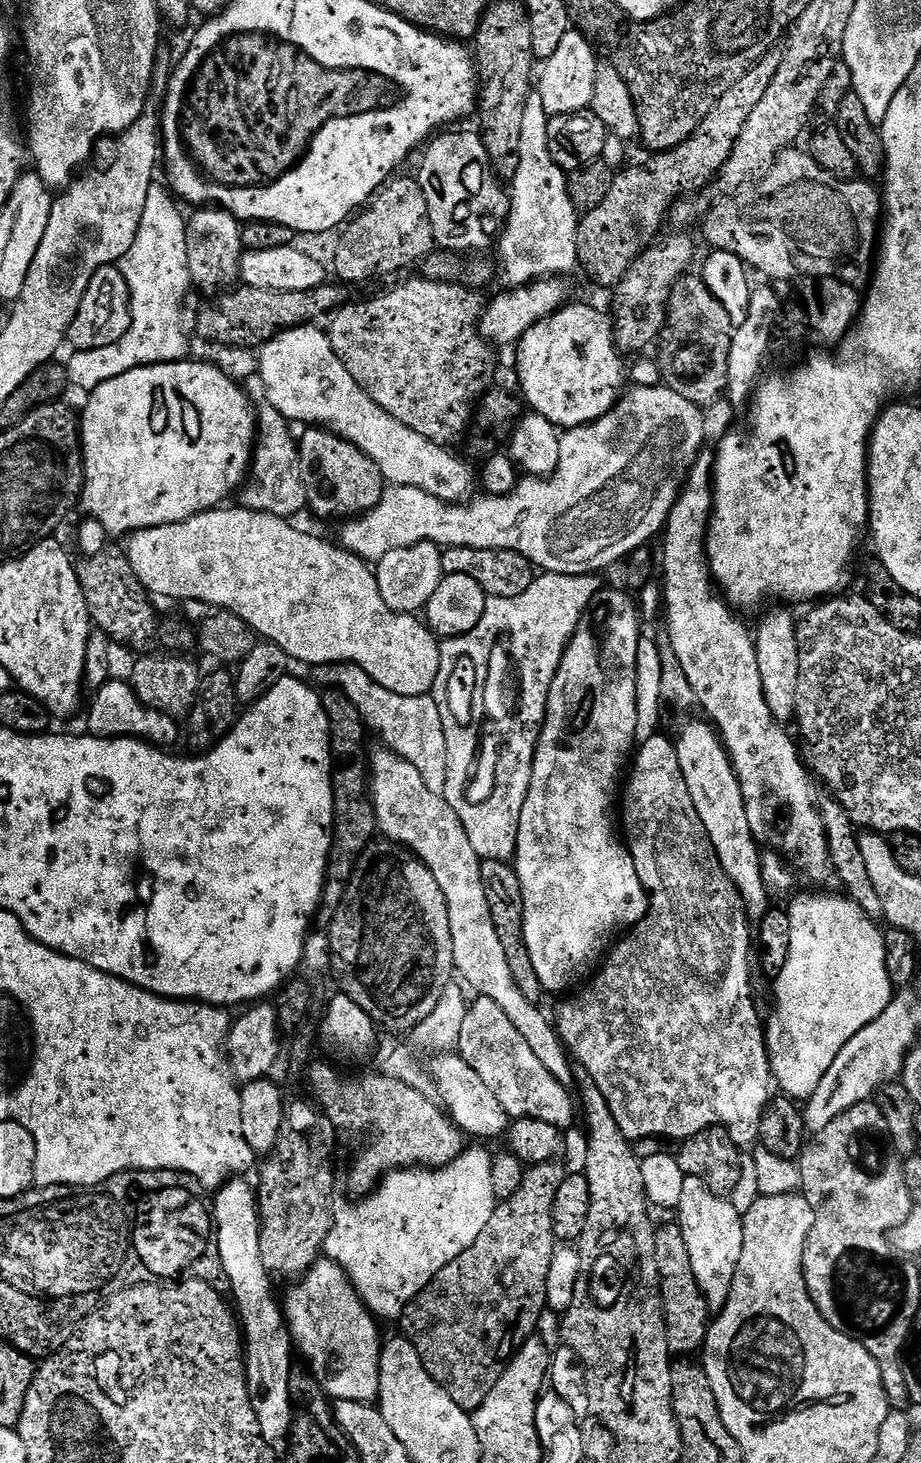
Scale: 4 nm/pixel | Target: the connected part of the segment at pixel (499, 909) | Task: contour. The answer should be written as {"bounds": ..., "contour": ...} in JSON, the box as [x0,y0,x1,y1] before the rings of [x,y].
{"bounds":[480,860,546,1005],"contour":[[[481,860],[480,873],[482,886],[486,890],[486,902],[490,906],[490,918],[494,918],[494,930],[498,934],[498,942],[502,942],[502,950],[506,954],[506,962],[510,965],[510,974],[518,990],[532,1004],[543,1005],[546,993],[542,982],[538,982],[538,973],[534,971],[534,961],[530,958],[530,950],[526,950],[524,937],[524,903],[522,902],[522,886],[511,863],[503,860]]]}

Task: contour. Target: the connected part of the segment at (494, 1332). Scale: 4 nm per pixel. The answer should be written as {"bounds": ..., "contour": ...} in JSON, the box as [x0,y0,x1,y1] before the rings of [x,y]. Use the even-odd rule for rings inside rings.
{"bounds":[399,1162,566,1414],"contour":[[[560,1162],[533,1164],[525,1171],[522,1186],[508,1200],[497,1203],[490,1222],[482,1226],[482,1234],[474,1241],[470,1250],[462,1250],[454,1262],[450,1262],[425,1288],[406,1306],[400,1317],[399,1327],[404,1327],[403,1339],[418,1350],[422,1366],[469,1414],[475,1412],[482,1402],[498,1386],[498,1378],[508,1368],[514,1355],[534,1336],[540,1324],[540,1315],[548,1308],[546,1284],[550,1264],[558,1249],[554,1234],[554,1198],[558,1194],[566,1175]]]}

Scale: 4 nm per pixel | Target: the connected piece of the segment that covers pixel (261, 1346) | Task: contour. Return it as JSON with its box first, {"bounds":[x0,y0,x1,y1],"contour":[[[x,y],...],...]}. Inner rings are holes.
{"bounds":[214,1178,294,1445],"contour":[[[233,1178],[223,1184],[214,1196],[214,1224],[214,1242],[220,1255],[218,1268],[228,1279],[230,1296],[238,1313],[238,1323],[246,1345],[248,1389],[254,1414],[258,1414],[258,1426],[262,1426],[265,1445],[280,1444],[284,1439],[285,1443],[294,1432],[294,1401],[290,1394],[294,1345],[292,1335],[288,1333],[288,1324],[284,1320],[281,1301],[272,1293],[273,1277],[262,1258],[257,1189],[253,1185],[251,1188],[246,1181],[239,1178]]]}

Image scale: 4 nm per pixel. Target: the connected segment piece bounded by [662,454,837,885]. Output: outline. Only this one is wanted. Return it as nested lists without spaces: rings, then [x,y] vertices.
[[[701,454],[696,457],[696,463],[693,464],[691,472],[688,474],[686,483],[681,487],[680,495],[677,496],[674,506],[668,515],[668,521],[664,524],[662,533],[662,541],[664,540],[664,604],[668,607],[668,640],[667,647],[674,650],[674,654],[678,658],[678,662],[682,666],[682,674],[686,674],[686,682],[690,682],[690,690],[696,695],[696,704],[704,707],[703,715],[714,725],[719,737],[724,741],[724,747],[728,750],[728,757],[732,759],[732,766],[736,770],[736,777],[740,779],[742,786],[742,798],[746,802],[746,814],[750,818],[750,830],[756,835],[757,841],[764,842],[768,836],[768,788],[772,791],[772,796],[776,800],[784,803],[784,808],[789,812],[788,825],[784,828],[784,833],[780,836],[779,847],[782,849],[783,855],[788,858],[796,856],[796,864],[794,860],[794,868],[801,877],[805,876],[808,880],[813,880],[816,884],[833,884],[837,883],[836,871],[832,869],[832,859],[828,853],[828,843],[826,842],[826,830],[822,826],[822,818],[818,807],[817,797],[812,797],[812,780],[809,769],[806,767],[805,761],[802,759],[801,753],[798,751],[798,744],[795,739],[784,733],[785,725],[774,719],[770,714],[770,706],[766,706],[766,694],[762,694],[762,674],[758,674],[758,658],[756,657],[756,642],[750,628],[747,628],[742,621],[739,620],[737,613],[731,604],[724,599],[723,595],[718,591],[717,585],[714,583],[710,575],[710,565],[706,555],[706,537],[708,535],[708,519],[712,516],[712,469],[714,460],[711,455]]]

